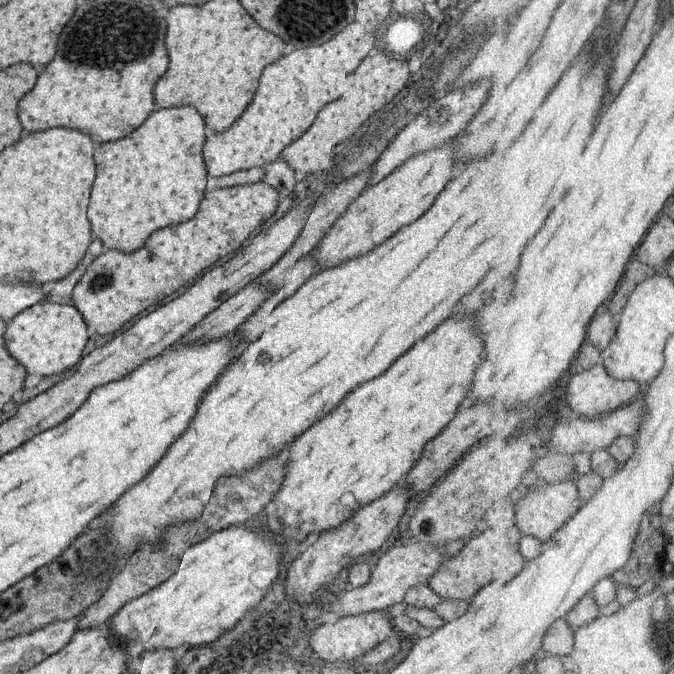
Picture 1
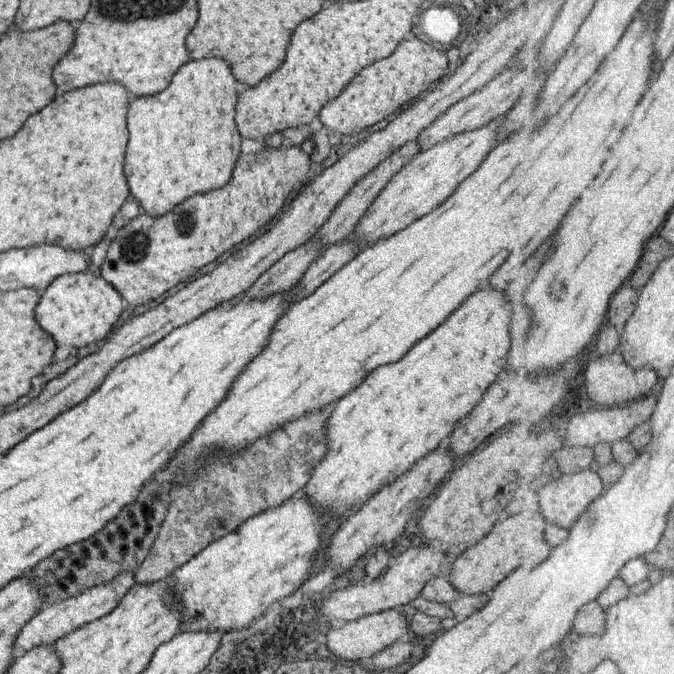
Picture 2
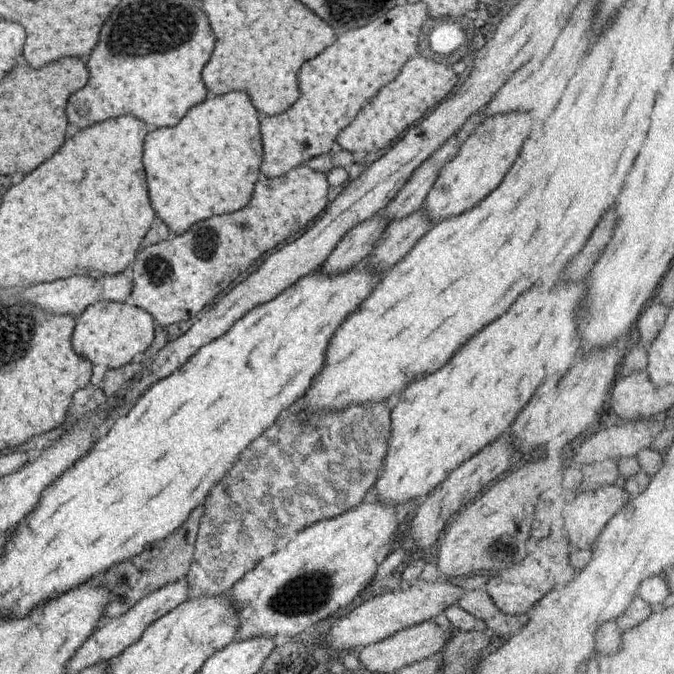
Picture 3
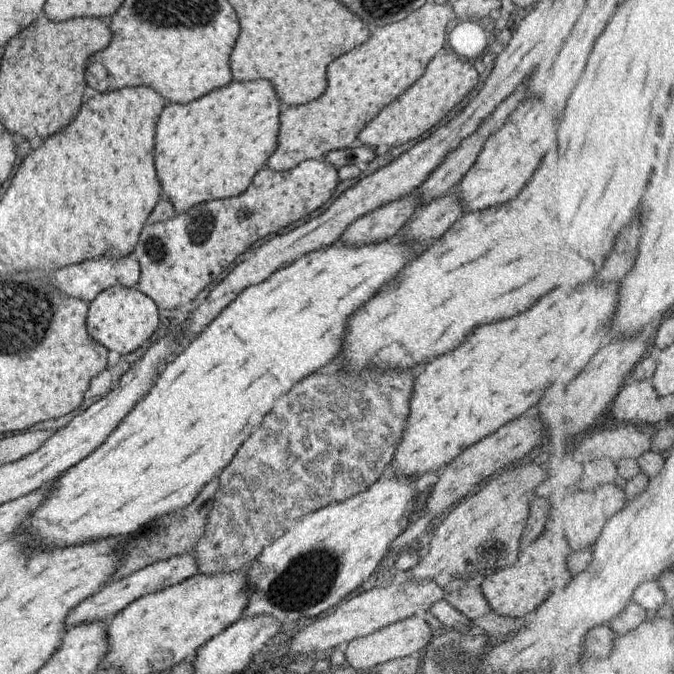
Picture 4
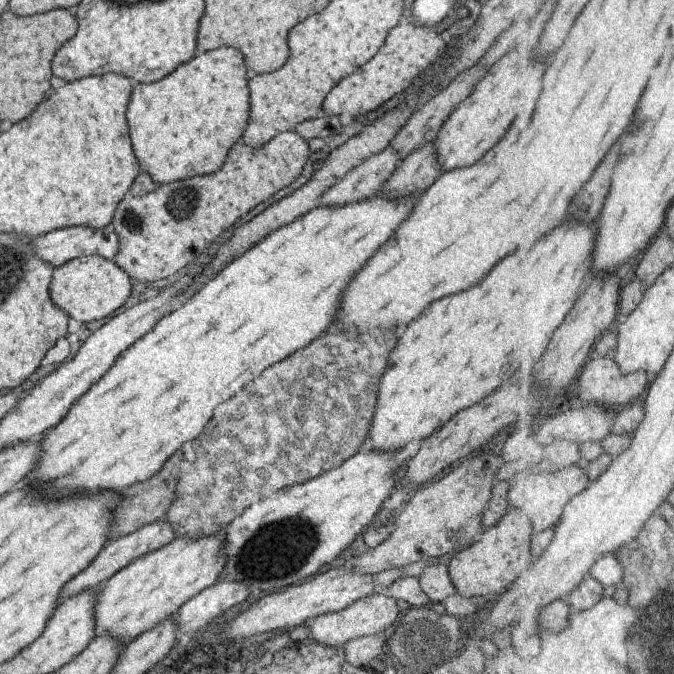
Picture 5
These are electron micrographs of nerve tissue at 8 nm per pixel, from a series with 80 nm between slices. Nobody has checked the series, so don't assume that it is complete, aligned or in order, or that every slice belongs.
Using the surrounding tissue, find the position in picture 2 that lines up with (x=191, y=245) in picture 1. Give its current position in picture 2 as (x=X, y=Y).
(x=224, y=219)

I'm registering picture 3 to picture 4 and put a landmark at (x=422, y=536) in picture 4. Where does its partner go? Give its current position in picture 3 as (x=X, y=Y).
(x=425, y=544)

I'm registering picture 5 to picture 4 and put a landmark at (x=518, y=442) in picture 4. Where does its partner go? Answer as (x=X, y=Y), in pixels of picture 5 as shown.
(x=484, y=427)

